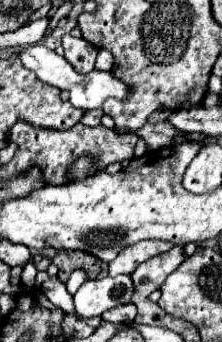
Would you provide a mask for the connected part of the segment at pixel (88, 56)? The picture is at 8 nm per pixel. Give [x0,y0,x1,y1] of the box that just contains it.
[62,34,98,74]

